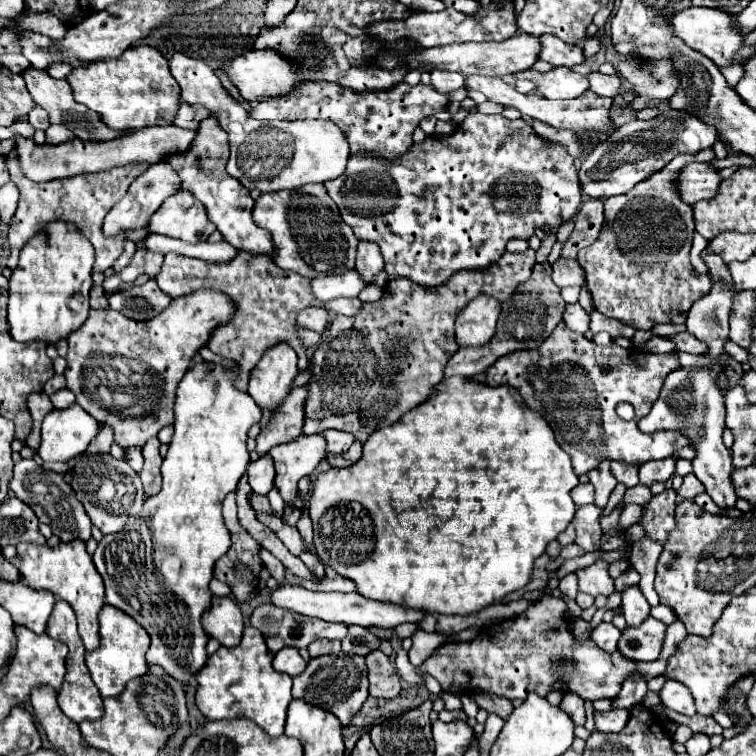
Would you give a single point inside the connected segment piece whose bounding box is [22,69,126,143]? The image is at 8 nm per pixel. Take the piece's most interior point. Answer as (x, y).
(55, 96)

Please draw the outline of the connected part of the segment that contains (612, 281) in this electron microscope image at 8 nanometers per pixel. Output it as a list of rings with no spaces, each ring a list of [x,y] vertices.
[[[696,155],[674,157],[662,173],[654,173],[630,193],[604,201],[606,225],[596,243],[578,253],[594,309],[602,315],[646,331],[658,323],[684,323],[690,307],[710,293],[708,275],[696,275],[690,263],[692,207],[680,201],[676,193],[676,173],[692,161]]]

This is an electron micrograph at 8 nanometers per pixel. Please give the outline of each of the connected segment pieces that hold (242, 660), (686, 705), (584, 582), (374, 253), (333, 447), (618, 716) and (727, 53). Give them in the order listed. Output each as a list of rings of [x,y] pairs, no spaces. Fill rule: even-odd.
[[[246,627],[238,647],[220,647],[208,657],[204,669],[196,675],[196,705],[204,717],[216,719],[250,719],[268,735],[284,733],[286,709],[292,701],[292,677],[272,667],[272,651],[266,647],[256,627]]]
[[[666,681],[666,685],[660,689],[660,701],[668,707],[674,709],[682,715],[696,715],[694,709],[694,701],[692,695],[688,693],[688,689],[684,685],[680,685],[678,681]]]
[[[596,561],[586,569],[578,569],[576,575],[578,575],[578,591],[582,593],[588,593],[592,597],[614,593],[614,581],[608,575],[606,561]]]
[[[360,241],[358,243],[356,269],[366,279],[372,279],[380,269],[384,269],[384,261],[382,261],[382,255],[380,255],[376,243],[372,243],[372,241]]]
[[[328,429],[326,433],[322,433],[326,437],[326,453],[336,453],[342,455],[348,451],[348,447],[354,443],[354,435],[350,433],[340,433],[340,431],[332,431]]]
[[[610,709],[606,713],[594,713],[596,729],[604,733],[618,733],[630,719],[630,709]]]
[[[686,7],[672,15],[670,25],[676,37],[680,37],[686,45],[700,51],[708,59],[712,59],[716,65],[728,65],[730,61],[736,61],[742,65],[744,59],[748,59],[754,53],[754,49],[740,49],[740,41],[744,41],[744,37],[740,37],[740,33],[732,29],[732,17],[728,17],[728,13],[720,13],[718,9]],[[736,53],[740,53],[742,57],[736,57]]]

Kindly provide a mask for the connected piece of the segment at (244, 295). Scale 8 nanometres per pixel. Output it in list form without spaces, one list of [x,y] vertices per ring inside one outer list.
[[[238,251],[238,257],[230,263],[208,263],[192,257],[182,257],[176,253],[170,253],[170,257],[164,257],[162,269],[156,275],[158,287],[170,297],[180,297],[186,293],[192,293],[200,287],[210,287],[210,289],[220,289],[228,293],[236,305],[238,311],[234,319],[228,325],[222,325],[220,329],[214,331],[210,339],[210,349],[226,359],[232,359],[238,363],[238,375],[236,375],[236,389],[238,391],[248,391],[248,375],[252,367],[258,363],[262,353],[280,343],[288,341],[294,345],[298,351],[298,371],[305,370],[306,351],[302,349],[302,343],[296,337],[296,315],[306,309],[306,307],[322,307],[332,313],[344,313],[344,315],[356,315],[362,307],[362,301],[358,297],[338,297],[332,301],[318,301],[312,295],[312,287],[308,277],[296,277],[292,271],[284,271],[278,265],[274,265],[272,259],[268,257],[252,257],[250,253]]]

